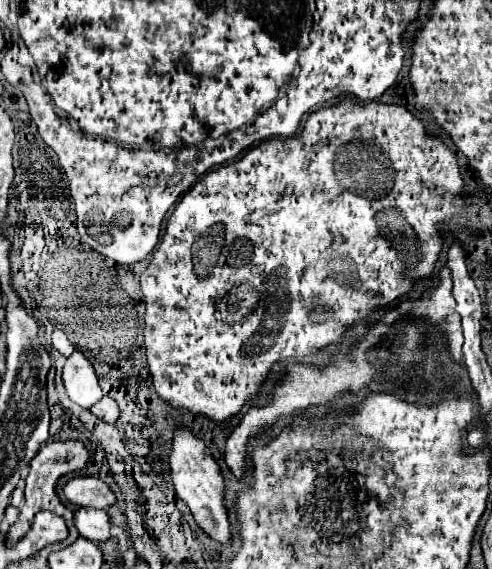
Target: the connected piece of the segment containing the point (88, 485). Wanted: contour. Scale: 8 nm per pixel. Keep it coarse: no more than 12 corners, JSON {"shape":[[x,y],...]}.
{"shape":[[73,477],[65,497],[79,507],[109,509],[115,493],[95,477]]}

